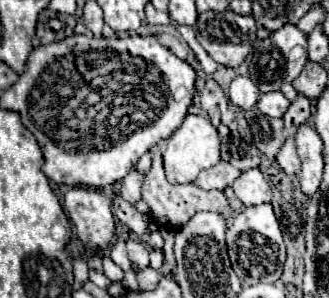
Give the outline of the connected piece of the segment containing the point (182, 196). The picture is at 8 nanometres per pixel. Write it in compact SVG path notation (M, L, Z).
M153 146L149 152L153 154L153 166L145 174L141 198L147 202L149 214L159 226L169 228L169 230L179 230L183 224L187 224L187 220L191 220L191 216L195 216L201 210L219 212L219 214L223 214L223 218L227 222L233 218L233 208L229 206L229 200L221 190L203 190L197 184L169 184L165 178L165 172L163 172L163 160L161 160L159 146Z

